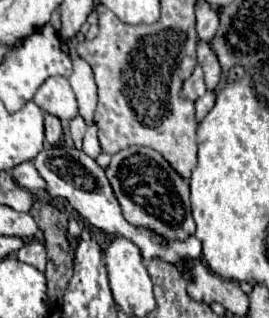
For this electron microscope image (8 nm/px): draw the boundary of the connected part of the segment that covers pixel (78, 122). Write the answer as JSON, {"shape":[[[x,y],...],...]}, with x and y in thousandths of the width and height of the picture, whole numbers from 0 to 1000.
{"shape":[[[290,358],[290,365],[275,365],[275,371],[260,377],[260,421],[268,421],[268,440],[275,440],[283,465],[305,459],[305,428],[312,428],[312,415],[320,415],[320,384],[312,384],[312,371]]]}

